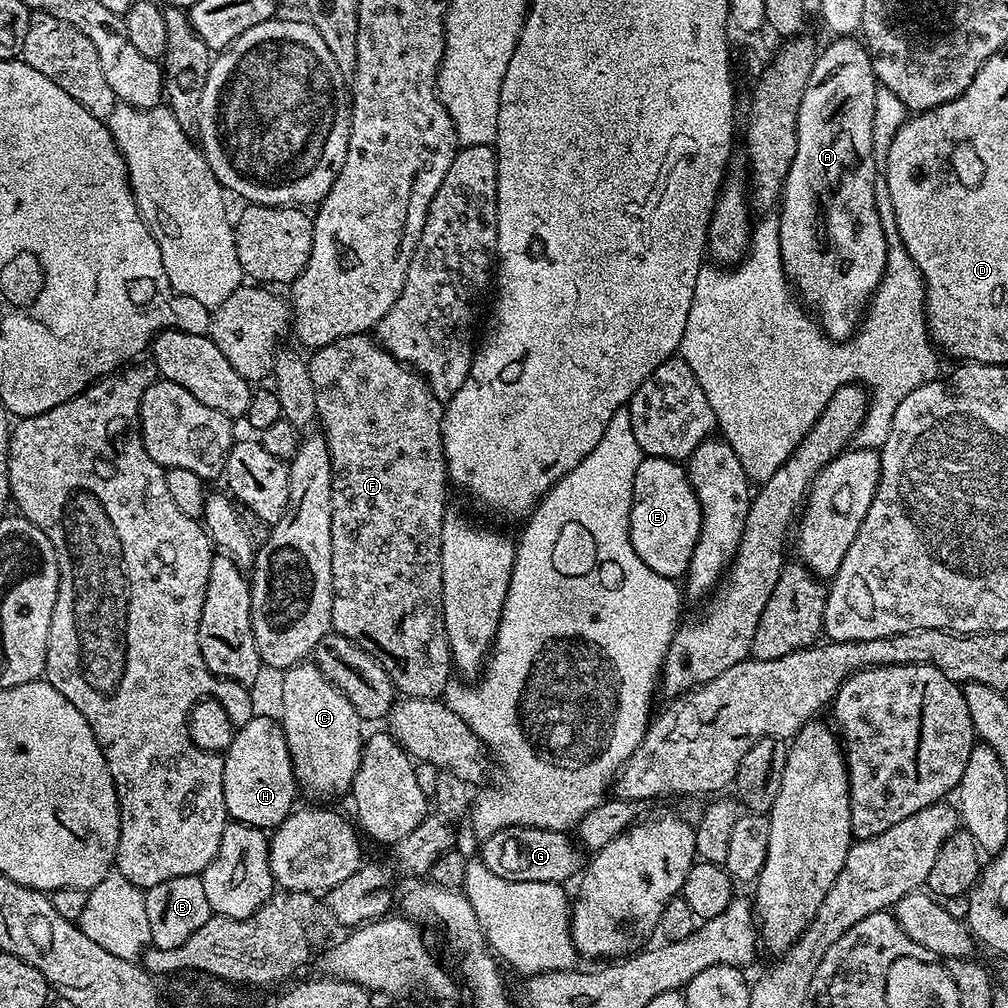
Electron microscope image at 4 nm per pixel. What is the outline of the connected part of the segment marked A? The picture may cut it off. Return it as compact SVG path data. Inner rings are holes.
M842 36L831 42L819 49L814 70L810 70L810 82L806 82L806 94L802 94L802 106L798 106L797 153L785 180L778 215L785 272L793 285L799 291L802 289L801 297L818 309L817 317L825 333L841 340L851 335L860 311L867 307L882 282L888 265L888 243L876 209L878 160L874 155L874 106L878 81L868 50L859 39Z

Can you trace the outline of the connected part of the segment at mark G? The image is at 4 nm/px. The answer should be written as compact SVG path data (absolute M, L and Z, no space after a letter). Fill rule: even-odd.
M525 824L510 826L498 830L494 834L485 837L478 853L480 863L486 866L492 874L498 874L498 878L506 878L510 882L546 882L547 884L567 885L567 880L575 881L583 873L586 867L586 856L581 845L575 839L571 840L568 832L555 832L549 828L531 828Z

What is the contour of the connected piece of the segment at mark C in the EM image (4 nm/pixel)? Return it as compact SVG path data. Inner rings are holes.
M301 662L293 666L293 668L287 669L283 673L284 681L280 684L280 713L278 713L278 719L280 721L280 727L284 730L284 737L288 743L288 749L290 750L290 758L292 759L292 769L296 775L296 783L308 796L313 796L313 801L316 802L328 802L324 800L332 800L335 796L340 796L349 791L354 782L354 778L358 774L358 766L360 765L360 756L364 752L364 741L366 739L366 732L363 732L360 727L362 727L362 721L360 715L354 710L354 706L350 706L350 702L345 698L342 693L339 692L336 687L334 687L328 679L322 674L322 670L316 665L315 662Z

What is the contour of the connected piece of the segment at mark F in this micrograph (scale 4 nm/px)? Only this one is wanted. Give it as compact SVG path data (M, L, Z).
M357 334L338 338L326 346L315 349L307 357L310 382L314 382L316 415L322 425L324 437L328 439L328 449L332 459L332 626L331 631L345 636L362 650L369 652L390 674L397 693L405 697L416 696L435 700L443 697L453 679L452 647L444 625L442 606L442 522L449 507L448 488L450 477L444 457L444 404L430 390L430 386L420 373L403 364L398 358L381 348L371 335Z

